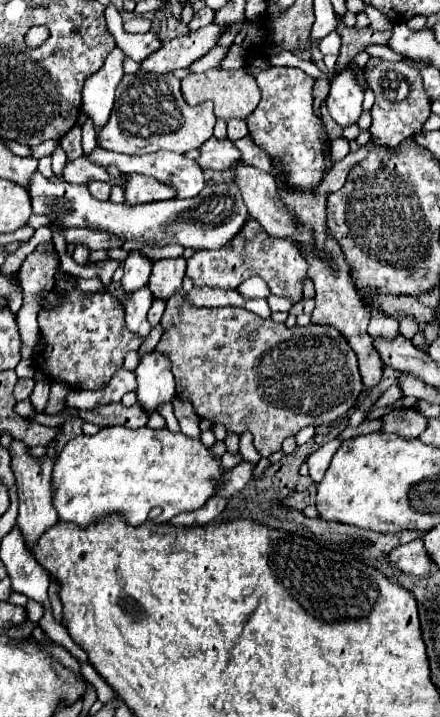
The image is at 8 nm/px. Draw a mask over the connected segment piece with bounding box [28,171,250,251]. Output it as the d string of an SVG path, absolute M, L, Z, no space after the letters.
M36 171L28 181L28 193L32 201L32 211L36 215L48 215L50 221L62 223L64 227L94 227L100 231L108 231L114 235L124 237L126 241L138 241L138 243L150 243L150 245L170 245L178 243L182 247L192 247L196 251L200 249L220 249L228 241L232 241L244 227L244 223L250 219L248 209L242 201L240 189L236 183L218 183L204 187L202 193L194 199L168 199L168 201L156 201L148 205L116 205L112 201L96 201L86 185L72 185L66 183L60 177L44 177L40 171Z

